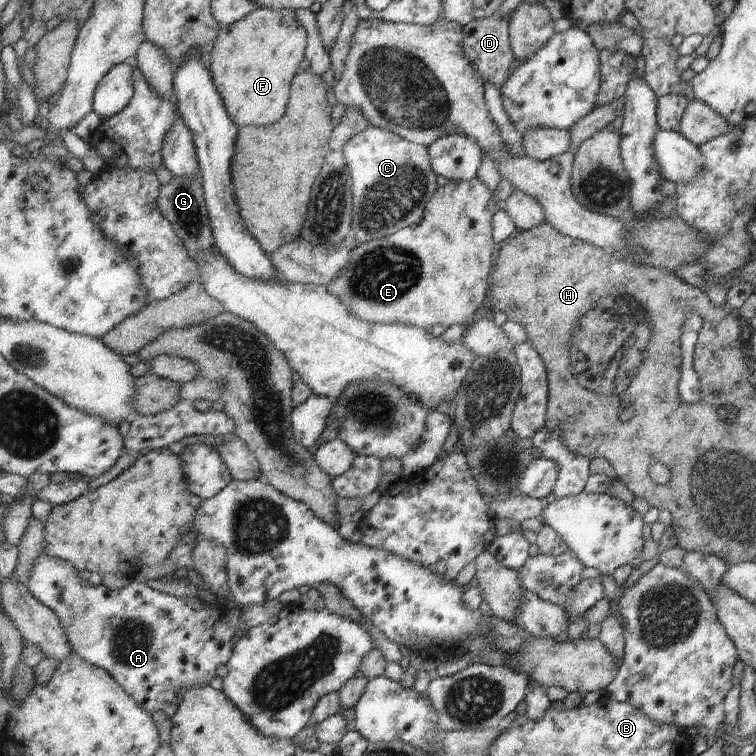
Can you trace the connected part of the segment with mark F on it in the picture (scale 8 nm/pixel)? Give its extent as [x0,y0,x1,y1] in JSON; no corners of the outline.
[208,7,307,128]

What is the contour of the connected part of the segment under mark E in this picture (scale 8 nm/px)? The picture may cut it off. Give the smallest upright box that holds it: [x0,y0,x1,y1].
[329,178,503,331]

